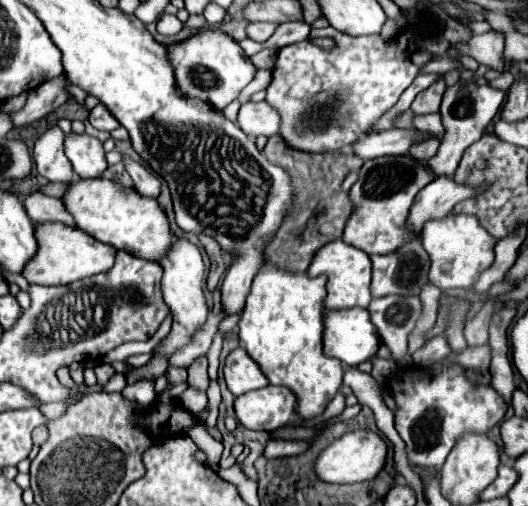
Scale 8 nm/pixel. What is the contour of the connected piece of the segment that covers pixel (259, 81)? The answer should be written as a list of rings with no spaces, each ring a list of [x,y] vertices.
[[[258,69],[255,78],[241,91],[239,101],[245,104],[250,100],[252,94],[259,90],[265,90],[272,80],[272,72],[269,70]]]

